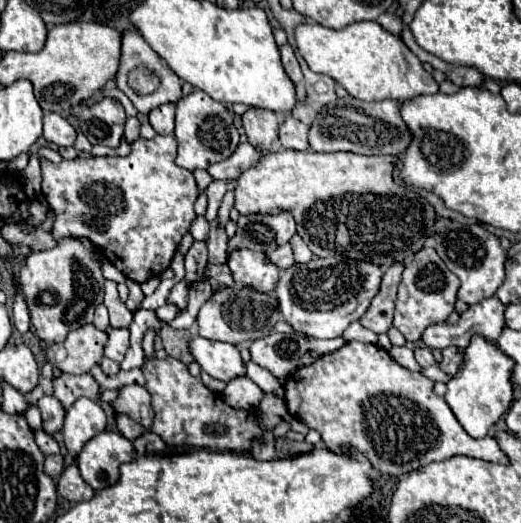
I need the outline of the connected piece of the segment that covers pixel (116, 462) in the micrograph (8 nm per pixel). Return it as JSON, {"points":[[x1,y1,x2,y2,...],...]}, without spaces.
{"points":[[103,431,83,447,77,465,83,479,101,491,119,481,119,465,133,461,133,455,135,449,129,439,115,431]]}

